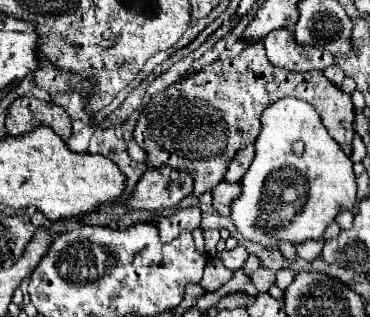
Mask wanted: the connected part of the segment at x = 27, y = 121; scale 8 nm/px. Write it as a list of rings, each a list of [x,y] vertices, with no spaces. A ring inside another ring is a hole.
[[[19,97],[11,103],[5,117],[5,131],[7,135],[23,135],[33,131],[39,125],[47,125],[51,131],[67,139],[71,135],[71,119],[63,111],[63,107],[39,101],[33,97]]]

